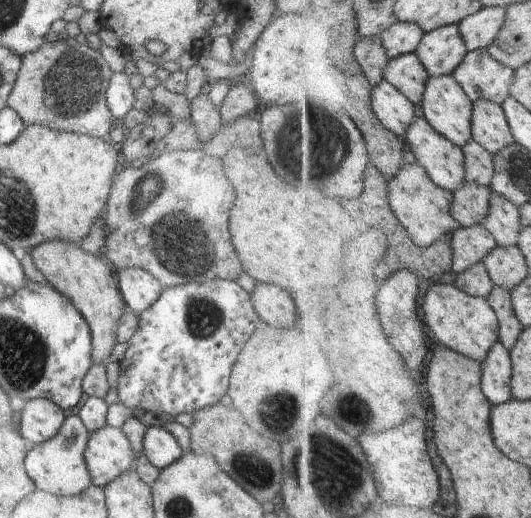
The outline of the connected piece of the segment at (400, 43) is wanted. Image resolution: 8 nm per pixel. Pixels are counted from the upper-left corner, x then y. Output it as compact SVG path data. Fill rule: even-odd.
M398 21L388 31L383 32L383 41L392 59L418 52L426 31L421 25L413 22Z

